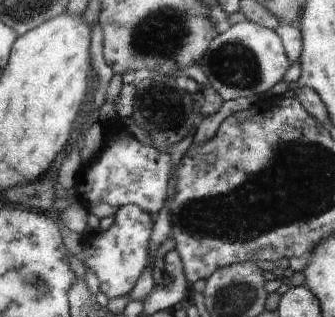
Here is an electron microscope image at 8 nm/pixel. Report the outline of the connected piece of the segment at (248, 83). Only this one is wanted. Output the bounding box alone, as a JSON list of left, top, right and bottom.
[198,20,289,101]

